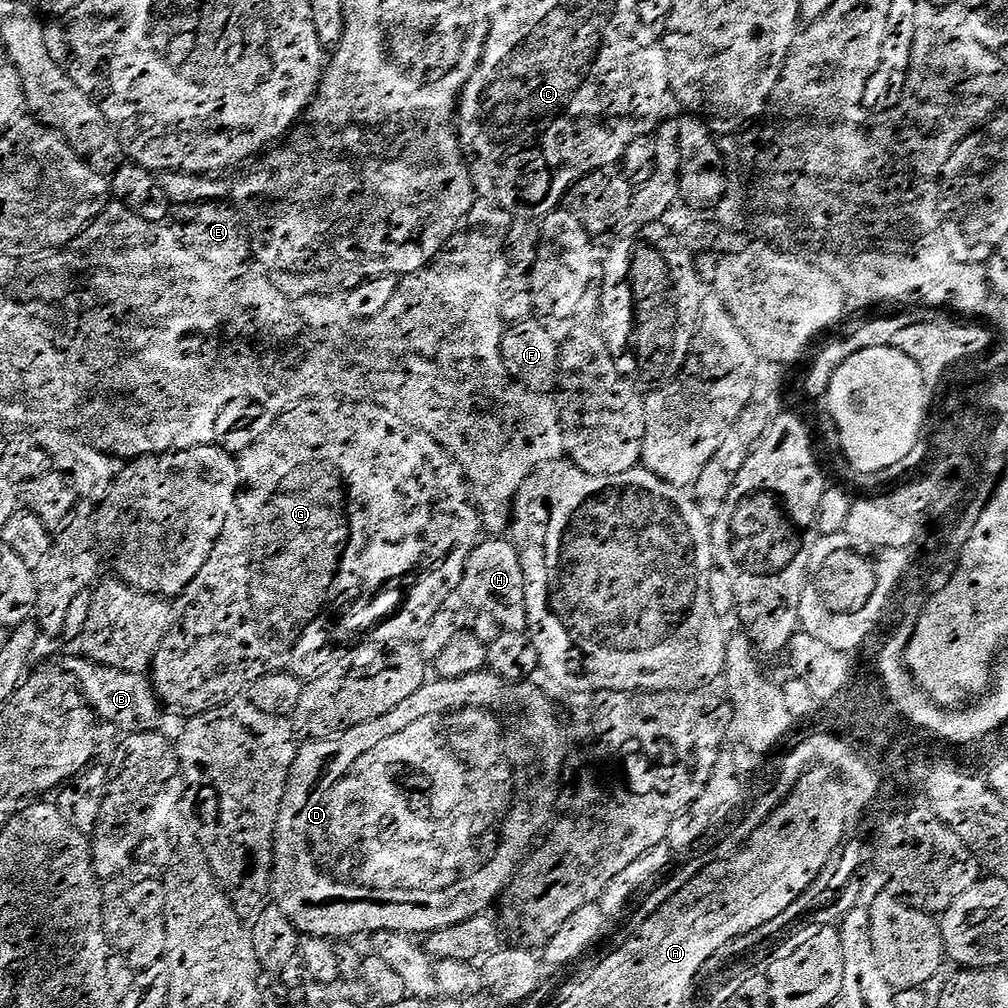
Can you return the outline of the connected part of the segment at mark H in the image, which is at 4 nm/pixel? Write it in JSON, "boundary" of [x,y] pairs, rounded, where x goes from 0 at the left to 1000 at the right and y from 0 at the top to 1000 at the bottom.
{"boundary":[[[504,534],[484,535],[473,540],[472,545],[466,550],[454,584],[455,590],[465,604],[473,603],[478,610],[485,611],[492,619],[497,619],[495,622],[499,626],[520,627],[524,621],[524,610],[520,588],[520,566],[516,557],[517,545],[500,536]]]}

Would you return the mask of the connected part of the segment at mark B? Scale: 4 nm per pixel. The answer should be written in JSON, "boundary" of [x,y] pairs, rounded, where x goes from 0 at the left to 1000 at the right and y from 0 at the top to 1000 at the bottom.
{"boundary":[[[74,650],[65,652],[61,657],[59,666],[75,680],[96,715],[104,714],[105,717],[120,722],[120,727],[123,728],[149,726],[156,721],[161,700],[146,670],[95,659],[82,650]]]}

